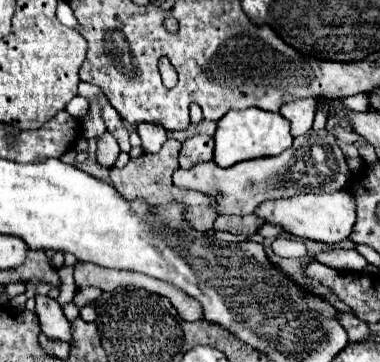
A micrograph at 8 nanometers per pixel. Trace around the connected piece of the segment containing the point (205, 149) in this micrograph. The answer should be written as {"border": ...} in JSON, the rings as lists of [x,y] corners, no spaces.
{"border":[[[196,134],[182,142],[180,150],[180,168],[192,168],[200,160],[212,160],[214,150],[214,138],[206,134]]]}

